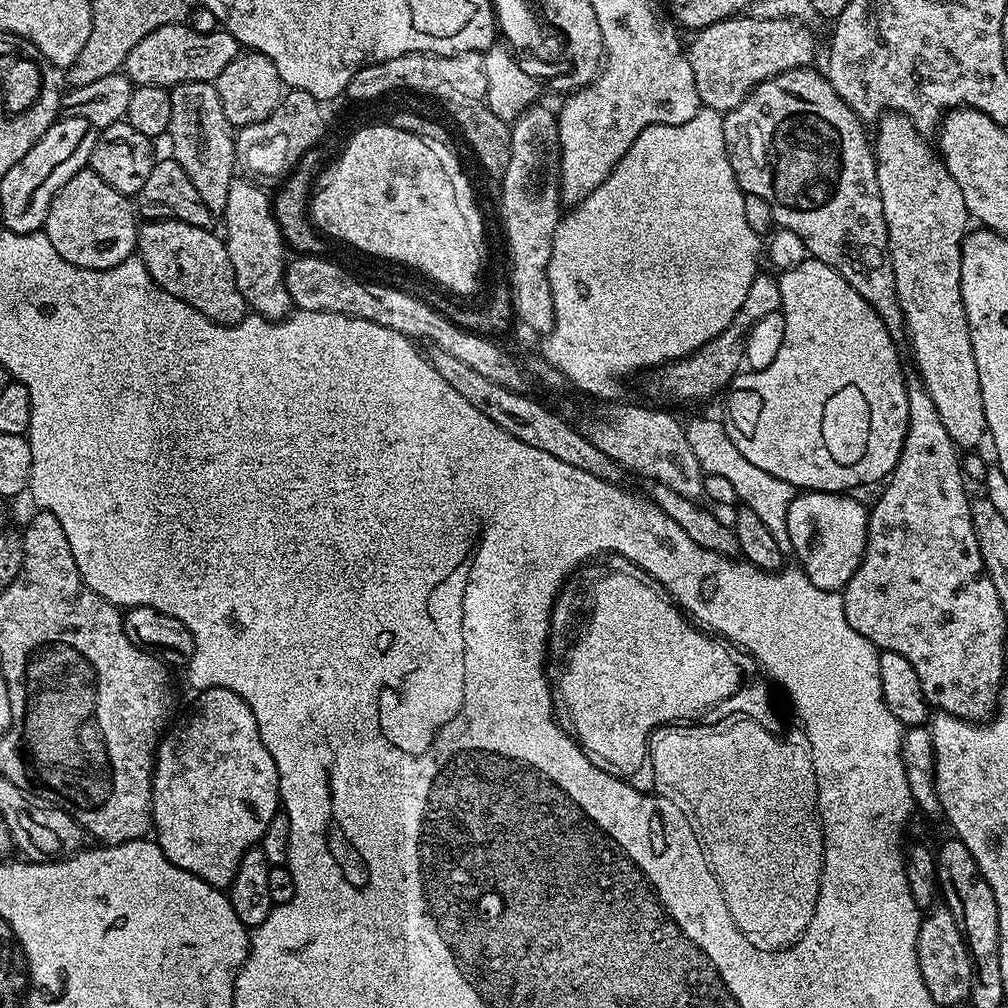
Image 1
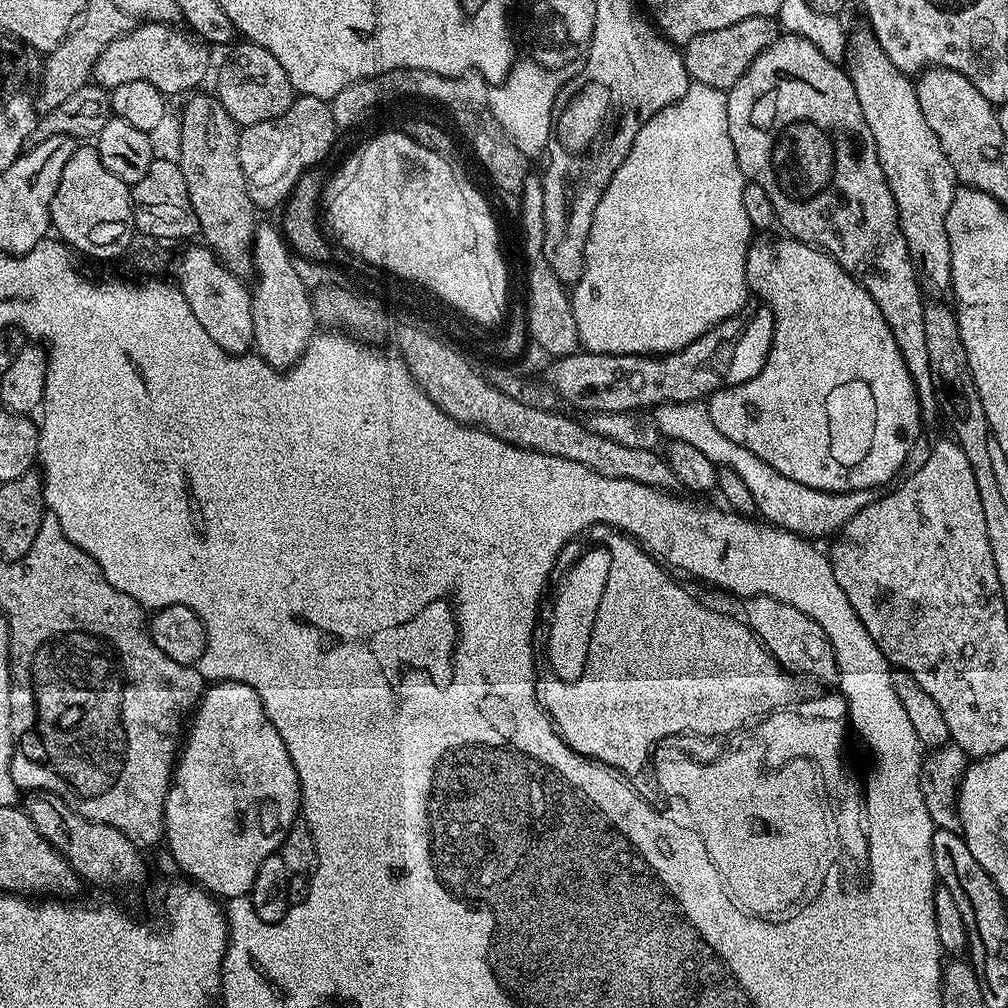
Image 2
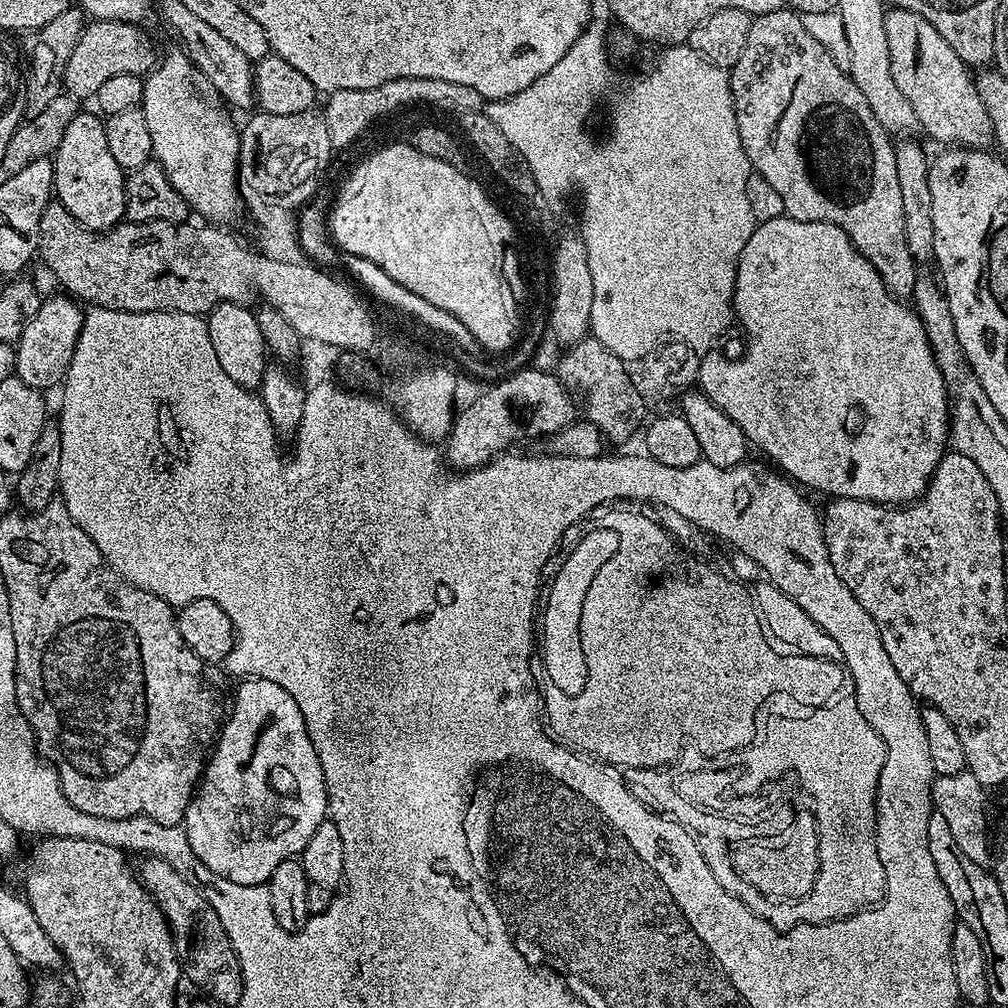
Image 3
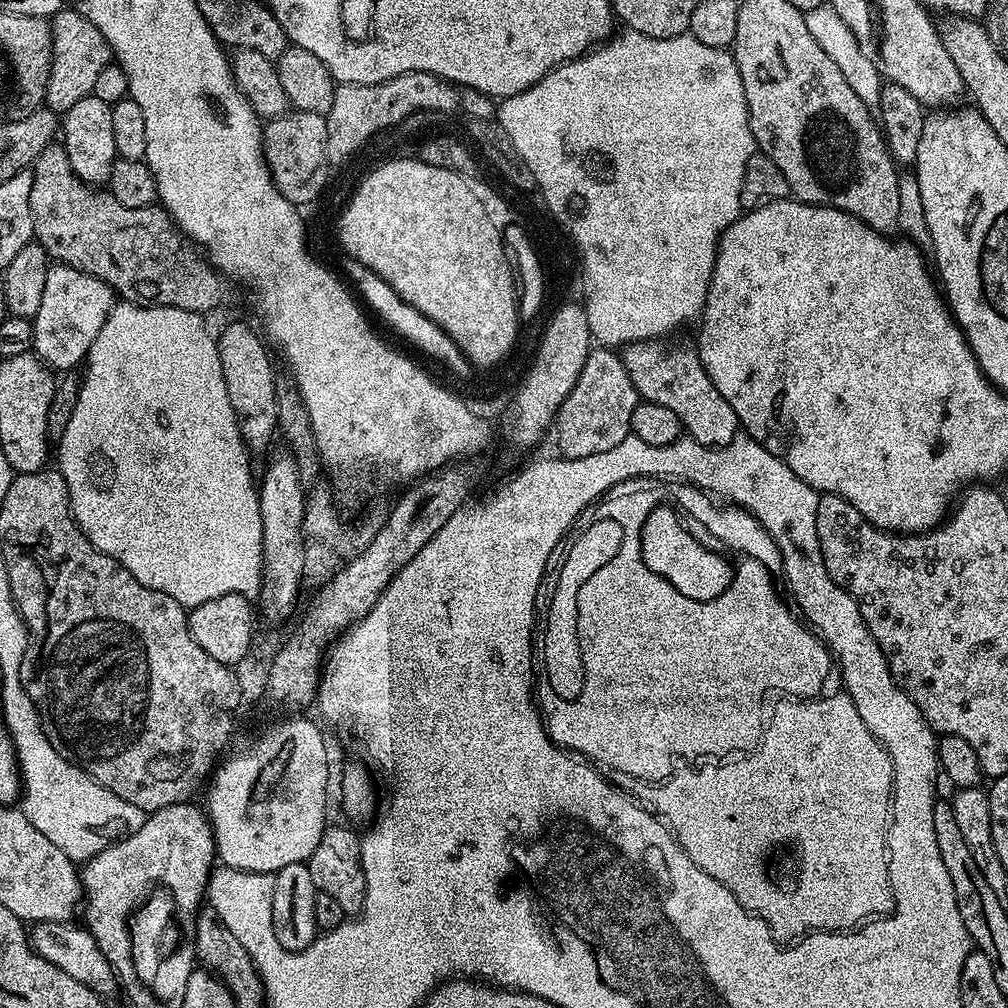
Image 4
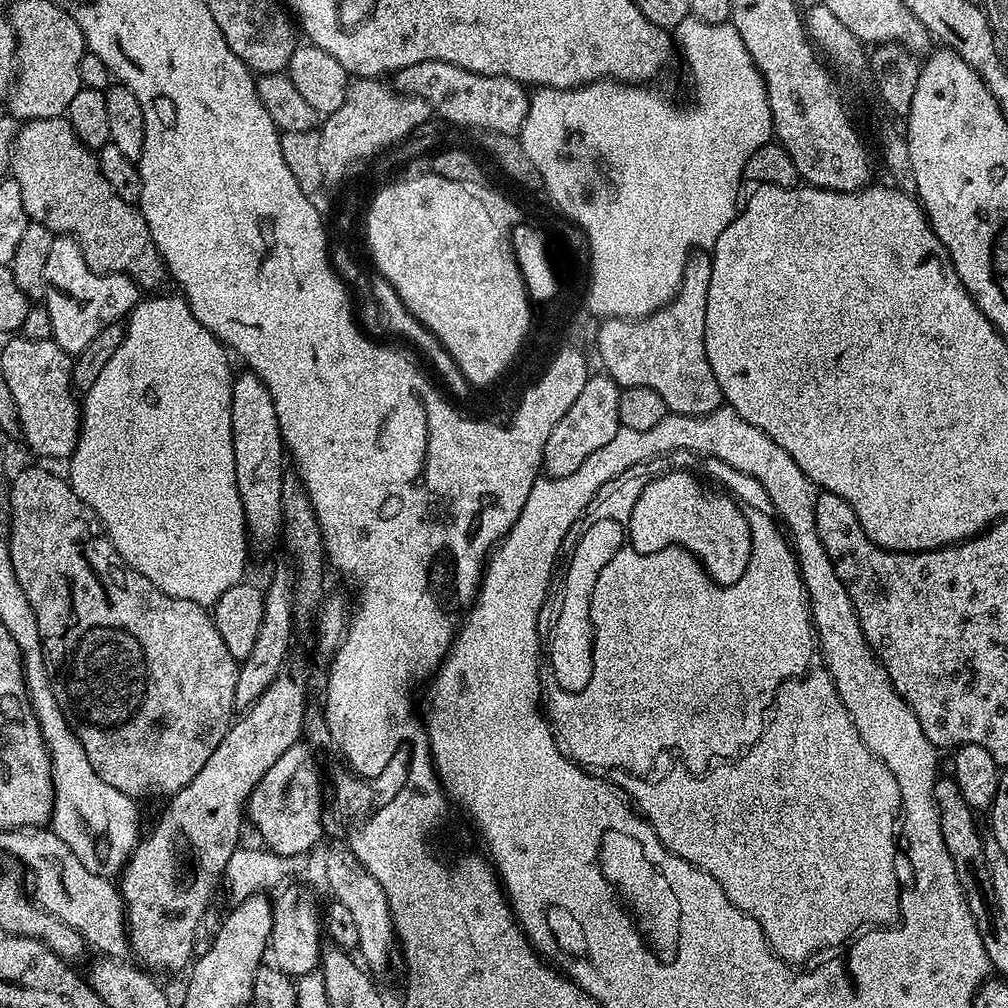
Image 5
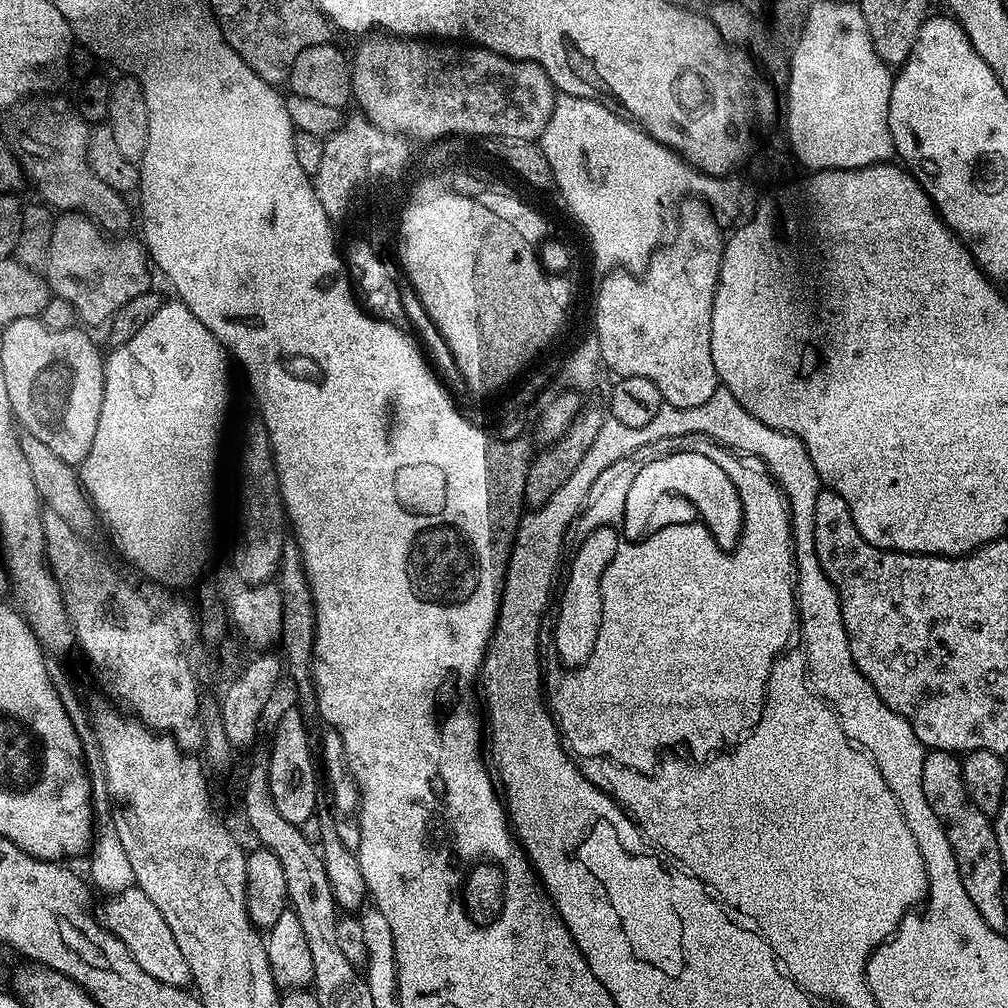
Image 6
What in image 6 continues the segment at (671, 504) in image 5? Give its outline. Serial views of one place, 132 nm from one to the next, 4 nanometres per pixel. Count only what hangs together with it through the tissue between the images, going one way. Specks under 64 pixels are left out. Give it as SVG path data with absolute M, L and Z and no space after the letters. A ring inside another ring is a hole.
M676 448L668 450L668 452L658 452L652 460L646 458L646 466L642 466L642 474L640 474L640 470L636 472L636 476L632 478L632 482L628 486L628 498L624 498L624 504L622 504L621 522L618 525L618 530L624 536L638 536L642 526L660 520L660 518L656 518L656 514L660 514L660 508L654 510L654 504L660 498L674 498L676 502L672 508L678 508L682 504L684 494L688 494L700 506L702 518L708 518L710 527L718 530L716 537L720 539L720 542L724 546L730 546L736 540L736 534L740 528L740 514L742 514L742 508L738 506L738 500L736 500L737 494L734 494L734 483L726 479L722 468L709 456L680 454ZM684 468L688 471L685 476ZM699 468L708 472L708 476L704 472L695 476L692 472L698 471ZM707 480L708 492L704 489L704 483Z

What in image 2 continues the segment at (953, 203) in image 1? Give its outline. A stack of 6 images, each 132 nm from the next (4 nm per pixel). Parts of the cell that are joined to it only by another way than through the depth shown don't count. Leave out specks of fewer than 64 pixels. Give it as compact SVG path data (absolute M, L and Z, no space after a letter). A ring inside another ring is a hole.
M870 30L863 31L853 31L848 37L846 71L852 80L854 94L858 94L862 118L866 118L870 134L874 134L878 162L882 162L882 174L886 174L890 194L894 194L908 253L927 283L929 280L934 287L947 289L952 283L952 267L950 238L946 238L946 214L950 214L950 202L954 202L958 177L934 130L926 123L922 106L918 106L913 77L890 62L876 41L876 35Z

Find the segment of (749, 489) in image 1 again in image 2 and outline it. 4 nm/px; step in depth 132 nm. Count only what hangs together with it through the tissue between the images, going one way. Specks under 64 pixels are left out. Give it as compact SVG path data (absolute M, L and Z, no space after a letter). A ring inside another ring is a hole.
M696 401L657 404L652 410L652 417L665 439L688 442L717 466L728 466L735 470L750 488L756 509L767 523L796 532L805 538L819 540L818 538L822 536L835 535L842 525L845 525L850 518L854 518L856 502L853 495L816 490L774 470L774 466L763 462L758 455L751 453L741 444L730 441L730 438L722 434L711 420L707 403Z

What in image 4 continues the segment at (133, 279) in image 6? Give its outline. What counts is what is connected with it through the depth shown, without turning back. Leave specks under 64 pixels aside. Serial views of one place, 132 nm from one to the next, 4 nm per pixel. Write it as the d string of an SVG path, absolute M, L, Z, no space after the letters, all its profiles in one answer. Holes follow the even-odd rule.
M53 263L46 274L46 286L42 289L42 306L38 306L38 314L31 321L31 347L35 355L53 370L72 370L83 365L113 303L114 293L106 282L68 264Z

